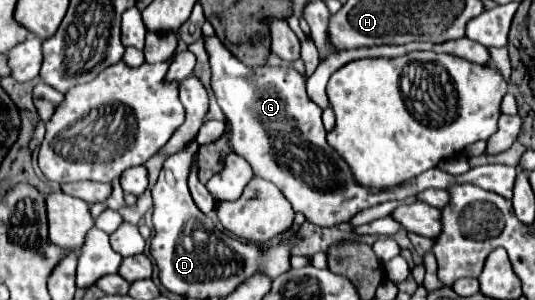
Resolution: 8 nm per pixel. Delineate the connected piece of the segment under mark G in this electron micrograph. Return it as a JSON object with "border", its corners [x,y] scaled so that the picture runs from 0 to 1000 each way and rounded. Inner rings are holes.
{"border":[[[404,117],[385,123],[385,170],[396,223],[396,297],[426,397],[437,503],[471,550],[482,590],[512,610],[553,710],[564,710],[572,737],[594,757],[643,743],[662,710],[718,670],[759,670],[800,623],[837,630],[849,610],[886,610],[901,630],[957,663],[964,557],[953,550],[886,557],[856,590],[845,590],[822,563],[804,563],[781,590],[770,590],[763,610],[725,623],[721,637],[680,623],[665,603],[650,543],[643,543],[632,503],[609,470],[609,437],[598,397],[602,363],[576,330],[568,263],[553,230],[501,217],[467,230],[445,203],[411,143],[411,130],[404,130]]]}

